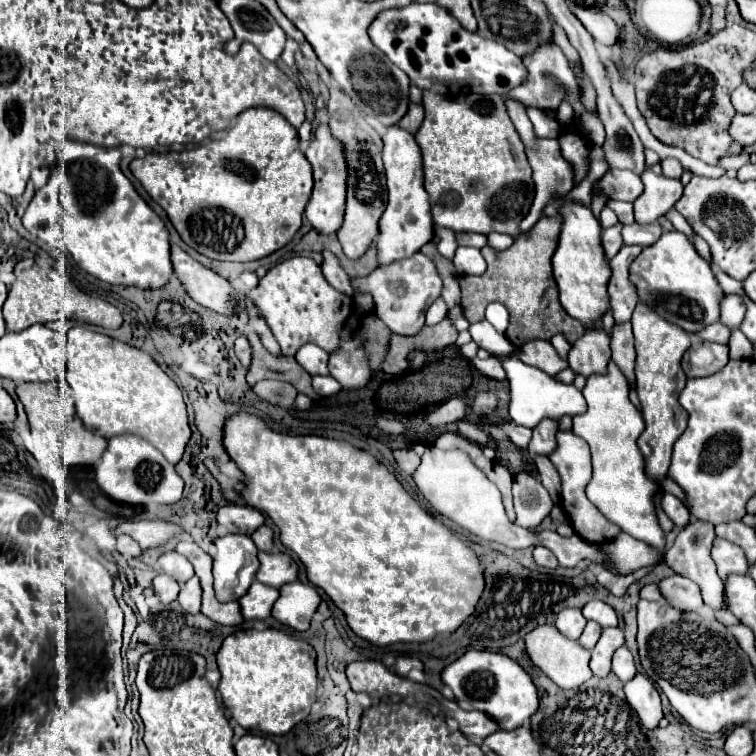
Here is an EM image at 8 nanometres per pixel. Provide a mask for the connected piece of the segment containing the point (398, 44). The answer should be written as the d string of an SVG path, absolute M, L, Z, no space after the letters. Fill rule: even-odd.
M412 1L408 7L386 9L376 17L376 21L372 21L372 25L368 27L368 35L370 35L372 43L376 43L376 47L394 65L398 65L416 87L428 89L428 91L434 91L440 95L446 95L446 93L456 93L456 95L460 95L460 93L482 93L482 95L498 93L498 95L504 95L512 87L518 87L526 77L526 67L518 55L508 51L502 43L484 39L482 35L478 35L478 31L464 29L446 7L440 7L436 3Z

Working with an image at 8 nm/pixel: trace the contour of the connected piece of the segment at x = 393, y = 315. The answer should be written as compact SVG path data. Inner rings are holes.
M416 253L412 259L394 263L388 269L374 269L366 277L352 279L352 287L362 293L370 293L376 303L376 315L398 335L416 335L424 327L426 307L442 293L442 279L434 263L424 255Z

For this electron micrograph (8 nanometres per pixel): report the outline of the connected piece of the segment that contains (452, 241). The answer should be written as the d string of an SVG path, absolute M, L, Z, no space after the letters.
M435 227L435 234L440 238L440 242L437 244L439 253L448 259L453 259L458 248L455 232L448 228Z

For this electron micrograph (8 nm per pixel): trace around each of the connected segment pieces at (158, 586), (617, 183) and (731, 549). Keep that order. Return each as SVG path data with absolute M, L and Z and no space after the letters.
M158 575L154 577L154 591L162 603L172 603L178 597L180 585L170 575Z
M608 169L606 175L594 183L594 189L604 193L608 199L634 201L642 195L644 185L640 175L634 175L628 169Z
M714 539L714 545L712 545L712 551L710 551L716 567L718 567L718 575L720 579L726 583L728 575L732 573L738 573L738 575L746 575L748 573L748 561L744 557L744 551L734 545L734 543L728 543L726 539Z

